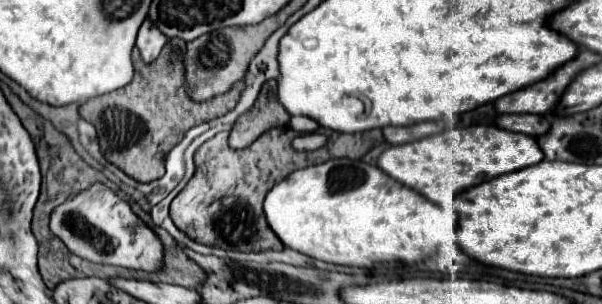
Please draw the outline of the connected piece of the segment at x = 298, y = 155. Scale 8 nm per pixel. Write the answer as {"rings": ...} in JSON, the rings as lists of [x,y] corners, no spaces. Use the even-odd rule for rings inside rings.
{"rings":[[[272,128],[264,132],[254,144],[244,150],[232,150],[228,146],[226,132],[216,134],[204,142],[196,154],[194,164],[196,172],[184,190],[172,200],[170,216],[176,228],[180,228],[188,238],[206,244],[218,246],[224,250],[252,252],[260,248],[284,248],[280,238],[268,228],[262,212],[262,200],[272,184],[280,182],[282,176],[288,176],[292,170],[304,168],[308,164],[326,162],[330,158],[362,158],[372,146],[382,142],[380,130],[368,130],[362,134],[340,134],[332,130],[322,130],[328,136],[328,144],[318,152],[296,152],[290,142],[296,138],[292,128]],[[362,140],[362,156],[360,156]]]}

